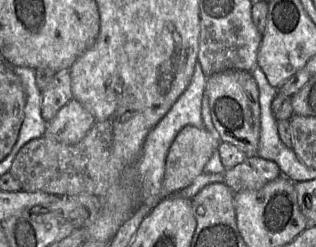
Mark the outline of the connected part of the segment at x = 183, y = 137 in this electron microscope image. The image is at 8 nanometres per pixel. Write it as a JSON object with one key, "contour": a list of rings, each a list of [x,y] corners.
{"contour":[[[194,126],[183,127],[174,138],[165,159],[165,172],[162,186],[165,197],[174,195],[183,188],[190,185],[197,176],[204,172],[205,164],[208,162],[220,142],[205,128]]]}

